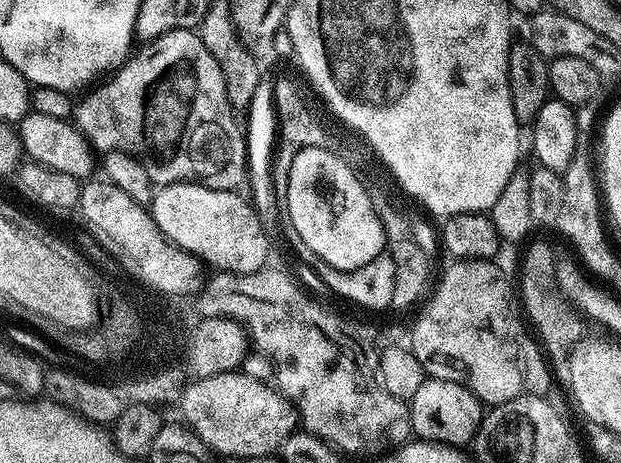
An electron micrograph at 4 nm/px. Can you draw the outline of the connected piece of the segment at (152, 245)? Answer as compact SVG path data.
M107 179L94 180L87 180L82 185L85 194L83 205L90 221L95 221L99 228L106 229L118 244L138 260L143 277L146 277L150 284L158 285L163 292L170 290L178 299L188 296L189 293L197 294L204 284L204 267L199 258L193 257L189 251L181 249L179 245L167 239L147 206L132 199L132 196Z

